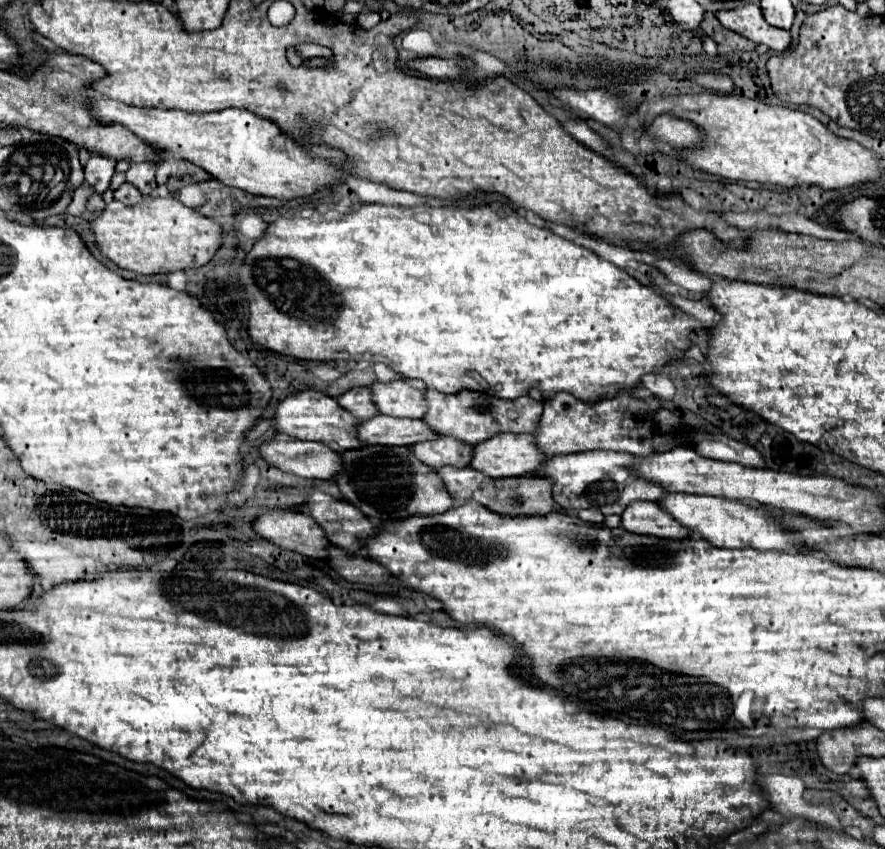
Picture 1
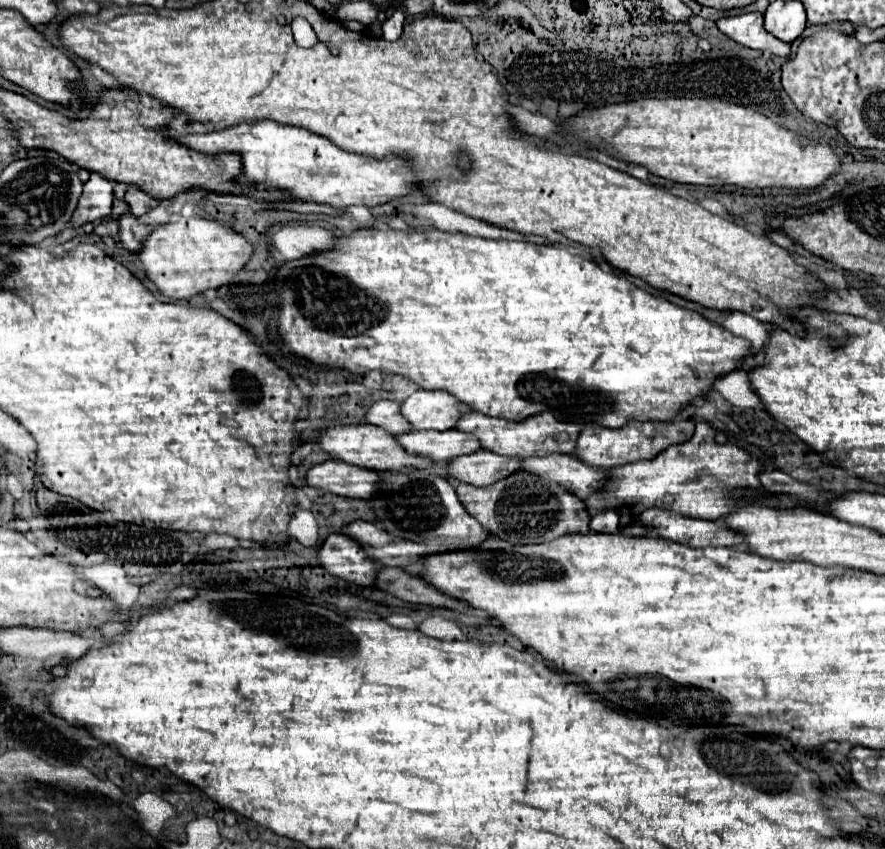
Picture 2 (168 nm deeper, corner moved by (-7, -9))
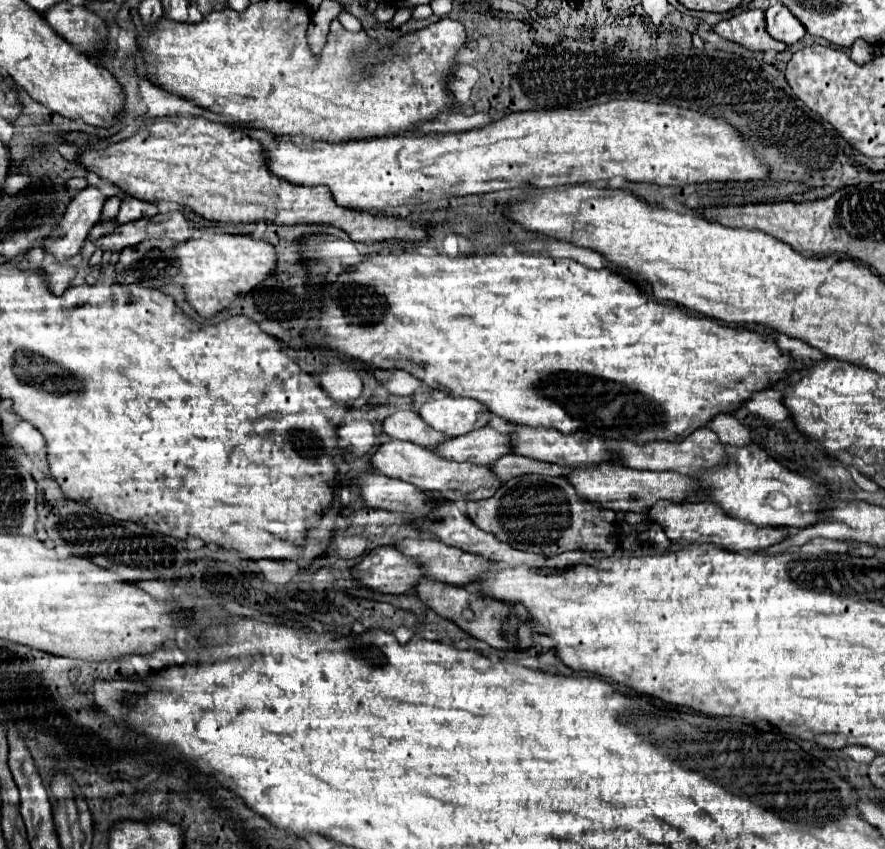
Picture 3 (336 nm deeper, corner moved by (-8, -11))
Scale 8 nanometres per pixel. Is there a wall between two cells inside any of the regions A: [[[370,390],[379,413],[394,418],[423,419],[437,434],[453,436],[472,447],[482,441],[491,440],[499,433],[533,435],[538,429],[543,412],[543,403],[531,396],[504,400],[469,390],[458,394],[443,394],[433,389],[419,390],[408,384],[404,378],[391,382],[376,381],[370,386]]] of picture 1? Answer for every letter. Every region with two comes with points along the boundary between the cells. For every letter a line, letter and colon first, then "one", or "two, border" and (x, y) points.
A: two, border (425, 391), (426, 412), (422, 418)

